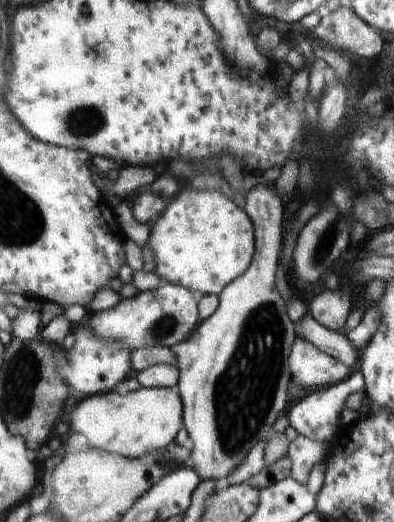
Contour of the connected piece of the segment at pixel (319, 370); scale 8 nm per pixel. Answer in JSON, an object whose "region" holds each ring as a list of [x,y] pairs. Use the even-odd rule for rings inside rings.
{"region":[[[303,337],[294,340],[288,363],[291,381],[305,383],[315,390],[346,381],[351,375],[349,367],[326,355]]]}

